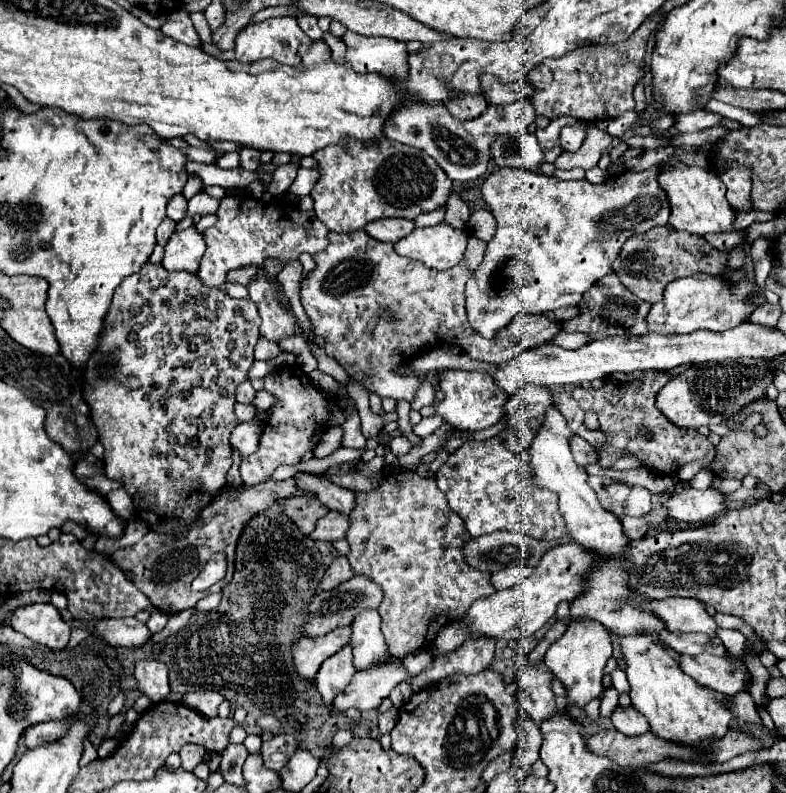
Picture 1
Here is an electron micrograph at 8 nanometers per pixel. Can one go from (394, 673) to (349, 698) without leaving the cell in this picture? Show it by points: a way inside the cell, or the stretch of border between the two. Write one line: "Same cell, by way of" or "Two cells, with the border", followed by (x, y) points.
Same cell, by way of (370, 680)

